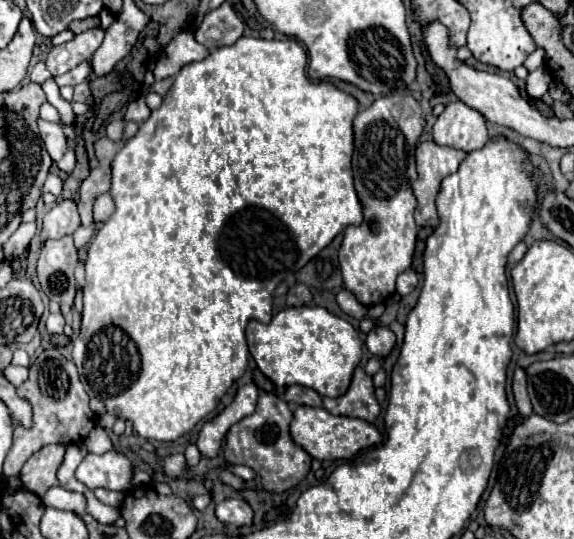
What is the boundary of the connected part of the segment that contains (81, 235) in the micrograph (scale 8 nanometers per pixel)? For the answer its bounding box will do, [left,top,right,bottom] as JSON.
[73,224,95,250]

